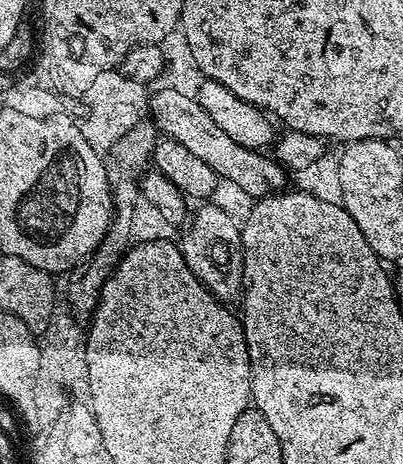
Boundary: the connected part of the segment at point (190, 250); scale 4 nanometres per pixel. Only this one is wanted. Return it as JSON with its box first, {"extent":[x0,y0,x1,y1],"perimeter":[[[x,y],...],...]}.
{"extent":[180,203,242,303],"perimeter":[[[202,203],[198,210],[189,214],[182,233],[180,248],[182,258],[192,275],[221,303],[237,302],[242,292],[242,242],[240,228],[227,220],[220,208]]]}

